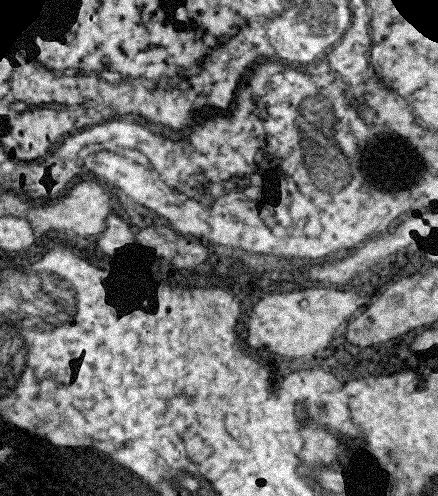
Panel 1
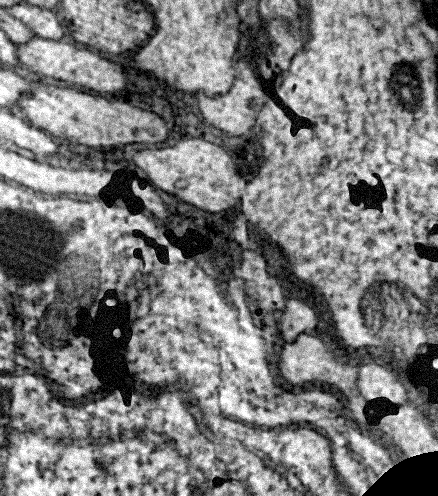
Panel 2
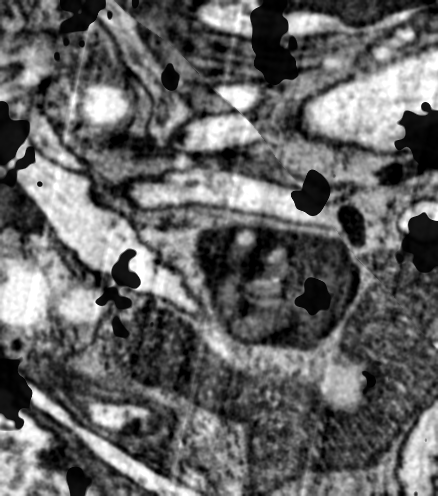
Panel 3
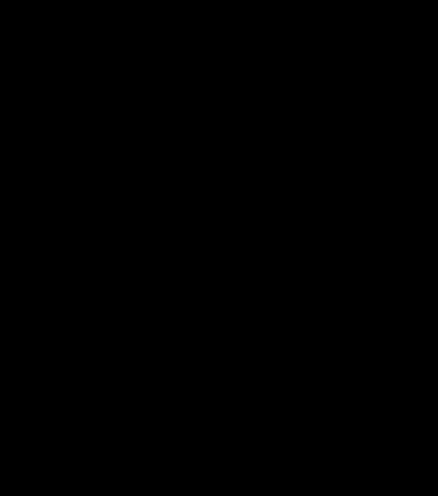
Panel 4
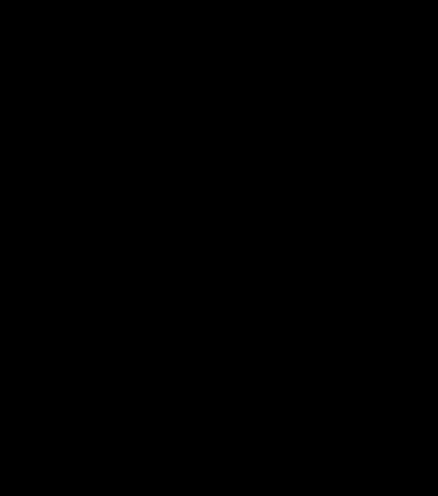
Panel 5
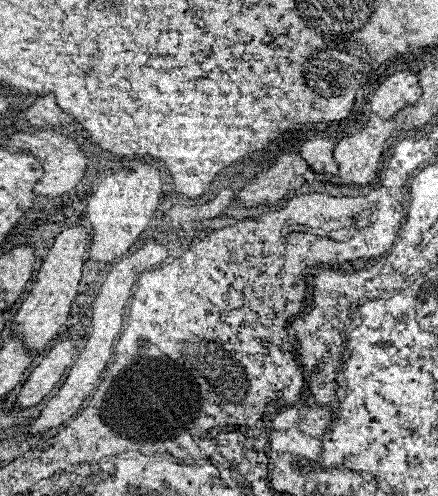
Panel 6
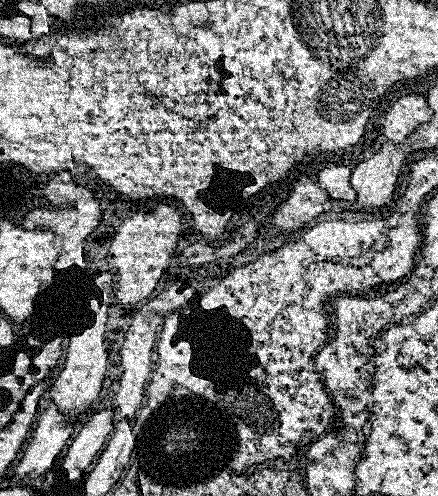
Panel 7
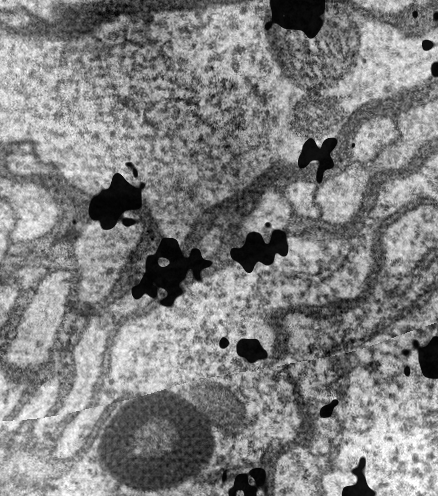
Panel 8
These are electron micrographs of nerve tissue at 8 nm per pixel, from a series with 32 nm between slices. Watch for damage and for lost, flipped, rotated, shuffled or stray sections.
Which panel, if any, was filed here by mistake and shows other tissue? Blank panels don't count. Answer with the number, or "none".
3

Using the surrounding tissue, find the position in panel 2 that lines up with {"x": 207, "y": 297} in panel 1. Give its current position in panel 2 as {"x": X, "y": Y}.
{"x": 256, "y": 217}

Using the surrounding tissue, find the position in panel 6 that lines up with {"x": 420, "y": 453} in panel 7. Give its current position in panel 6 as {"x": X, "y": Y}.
{"x": 384, "y": 429}

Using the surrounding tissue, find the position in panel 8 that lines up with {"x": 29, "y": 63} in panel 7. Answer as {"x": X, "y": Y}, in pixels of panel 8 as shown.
{"x": 1, "y": 31}

